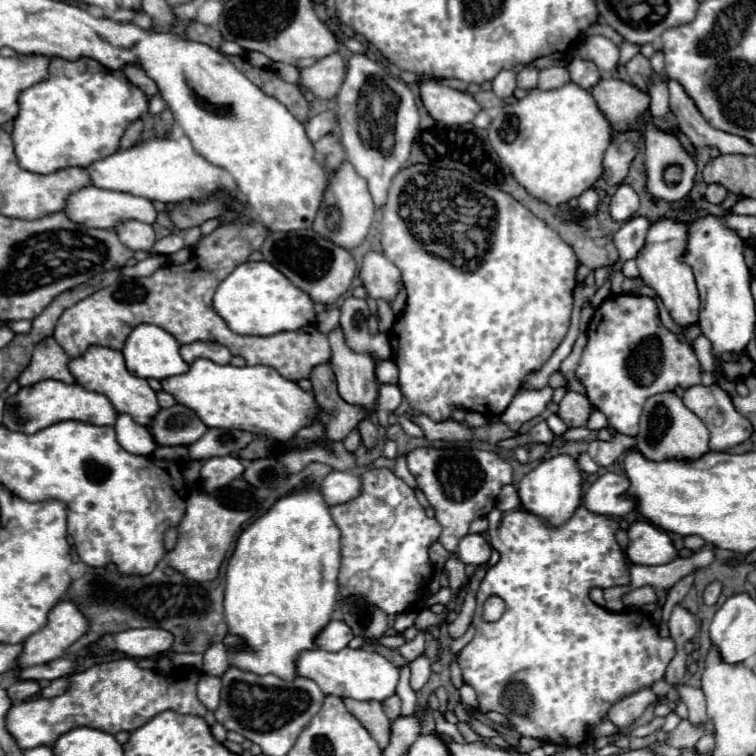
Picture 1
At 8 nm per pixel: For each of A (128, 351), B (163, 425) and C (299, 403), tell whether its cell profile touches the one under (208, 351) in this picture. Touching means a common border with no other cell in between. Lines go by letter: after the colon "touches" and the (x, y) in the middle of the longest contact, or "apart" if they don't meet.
A: touches (182, 357)
B: apart
C: touches (210, 360)

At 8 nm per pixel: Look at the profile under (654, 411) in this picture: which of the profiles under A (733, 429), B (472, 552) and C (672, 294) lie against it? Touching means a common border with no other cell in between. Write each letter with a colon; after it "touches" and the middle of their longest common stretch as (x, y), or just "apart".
A: touches (697, 417)
B: apart
C: apart

